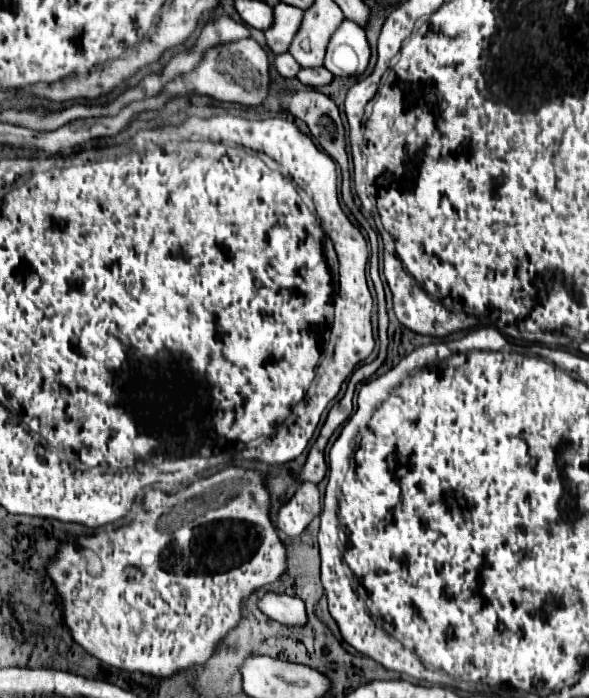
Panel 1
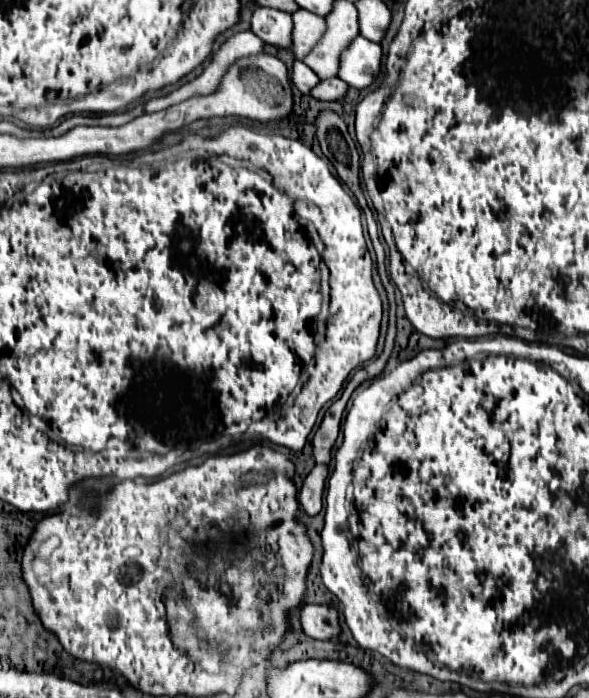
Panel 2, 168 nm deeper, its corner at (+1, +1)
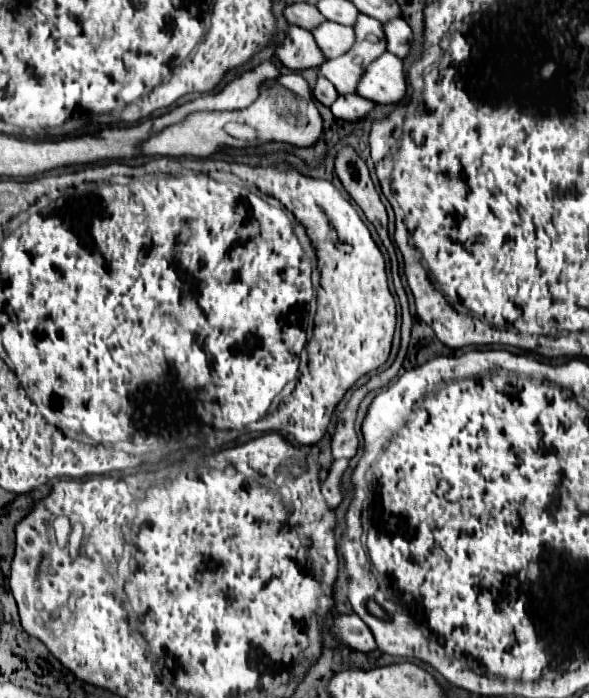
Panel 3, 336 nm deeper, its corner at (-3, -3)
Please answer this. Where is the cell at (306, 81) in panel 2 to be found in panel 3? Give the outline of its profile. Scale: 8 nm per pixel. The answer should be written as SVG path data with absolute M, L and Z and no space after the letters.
M319 76L317 78L317 86L313 88L313 96L323 104L323 106L331 106L335 100L337 100L337 90L335 86L325 78L325 76Z

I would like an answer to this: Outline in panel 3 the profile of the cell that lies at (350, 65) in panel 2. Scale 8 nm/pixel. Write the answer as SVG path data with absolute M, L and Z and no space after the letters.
M389 52L383 54L377 62L371 62L369 68L365 68L357 90L377 104L399 104L407 92L403 60Z

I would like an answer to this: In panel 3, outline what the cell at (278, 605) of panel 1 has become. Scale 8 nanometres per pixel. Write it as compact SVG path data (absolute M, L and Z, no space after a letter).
M357 614L339 616L333 626L333 632L337 638L341 638L341 642L359 652L373 652L377 648L369 626Z

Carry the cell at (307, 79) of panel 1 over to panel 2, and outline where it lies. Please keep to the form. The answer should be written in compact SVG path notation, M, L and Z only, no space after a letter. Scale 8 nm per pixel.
M341 78L321 80L315 88L311 88L311 96L317 100L339 100L347 92L347 84Z

